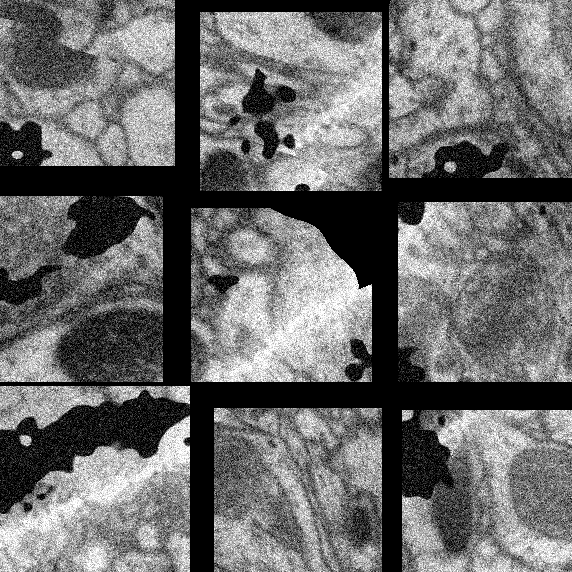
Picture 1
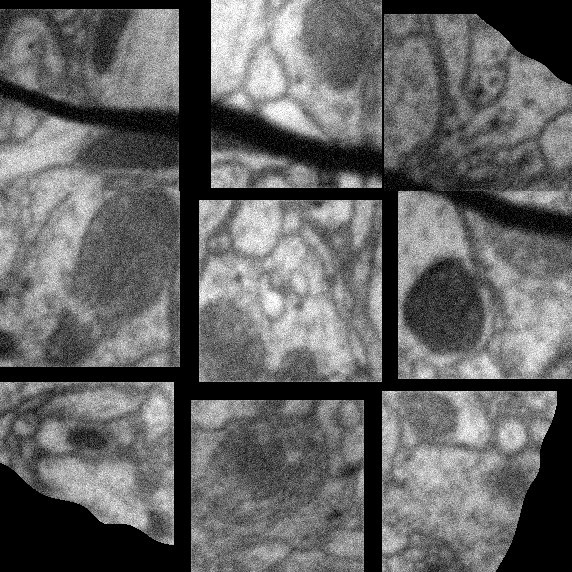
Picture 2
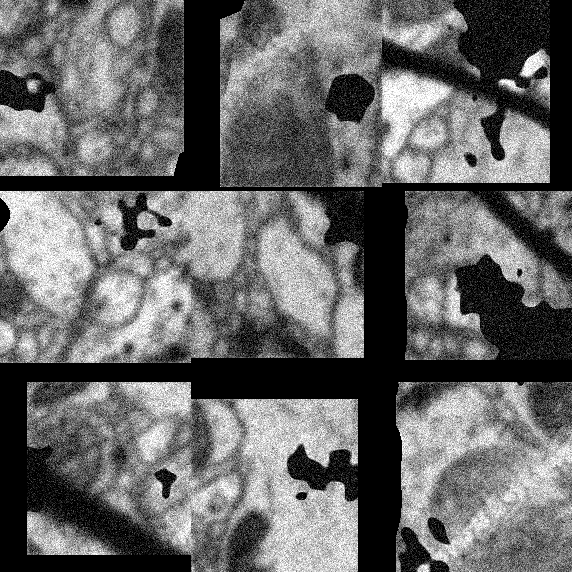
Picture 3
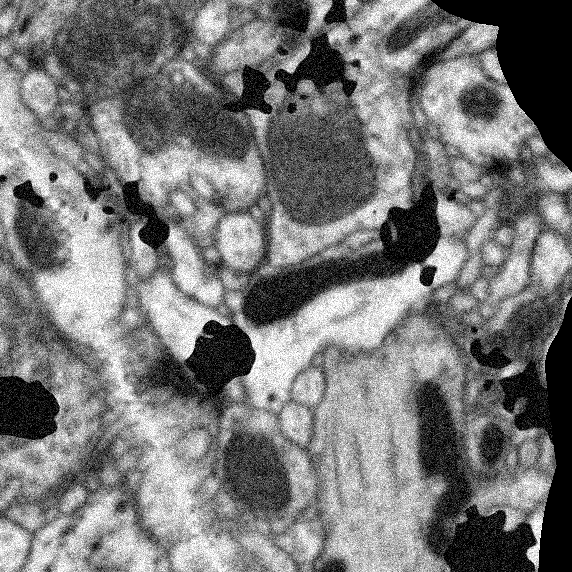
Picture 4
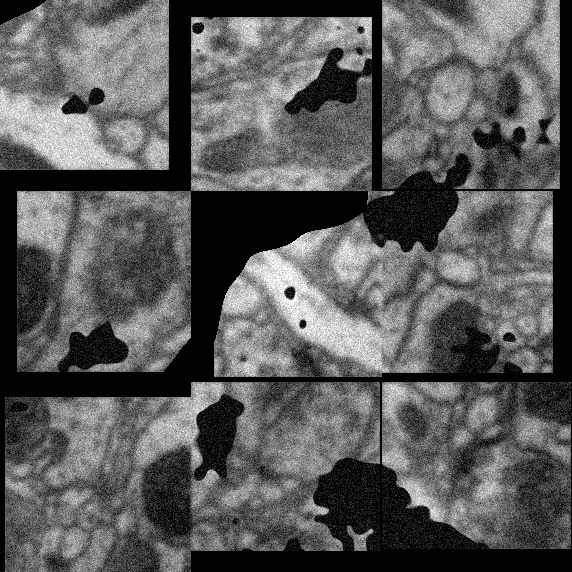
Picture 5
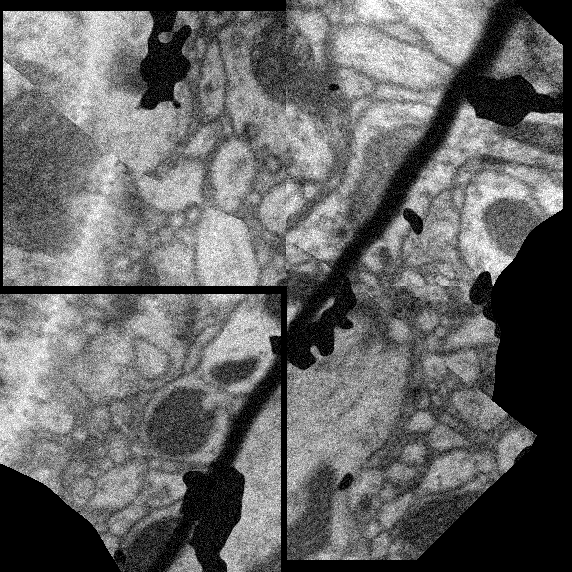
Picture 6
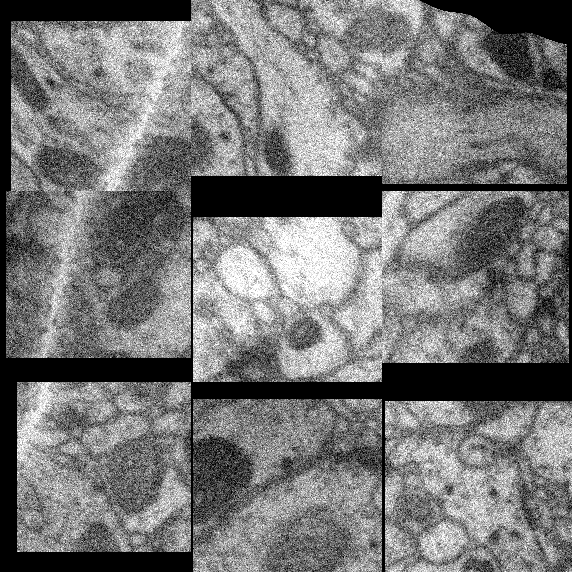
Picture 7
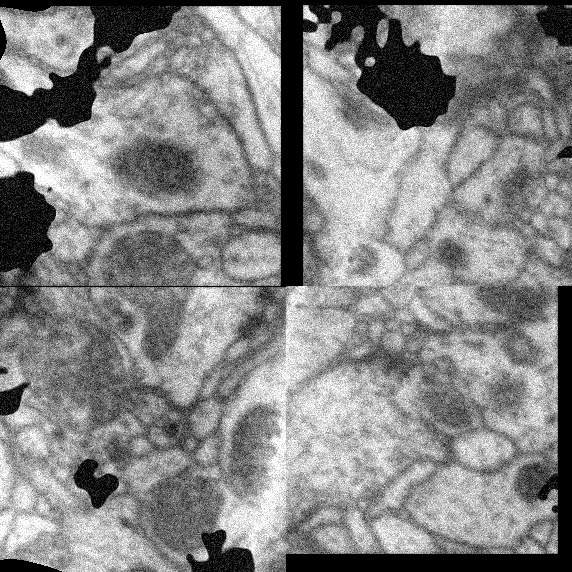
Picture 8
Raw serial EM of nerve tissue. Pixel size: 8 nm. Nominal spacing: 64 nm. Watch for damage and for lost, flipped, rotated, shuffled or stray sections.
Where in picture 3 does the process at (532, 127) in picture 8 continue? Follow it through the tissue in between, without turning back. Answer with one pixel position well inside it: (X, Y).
(215, 503)

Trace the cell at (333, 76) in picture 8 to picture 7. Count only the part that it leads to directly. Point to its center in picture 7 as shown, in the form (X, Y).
(334, 56)

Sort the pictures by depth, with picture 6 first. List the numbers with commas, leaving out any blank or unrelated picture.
6, 3, 4, 1, 2, 5, 7, 8

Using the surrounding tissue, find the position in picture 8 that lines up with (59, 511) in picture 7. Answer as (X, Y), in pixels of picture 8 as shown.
(86, 551)

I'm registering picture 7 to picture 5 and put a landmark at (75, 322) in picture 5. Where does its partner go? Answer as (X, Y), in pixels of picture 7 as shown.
(220, 550)

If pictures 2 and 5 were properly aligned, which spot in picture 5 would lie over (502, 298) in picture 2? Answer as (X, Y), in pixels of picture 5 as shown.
(57, 320)

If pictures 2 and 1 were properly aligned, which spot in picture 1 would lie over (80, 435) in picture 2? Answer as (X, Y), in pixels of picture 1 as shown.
(365, 528)

